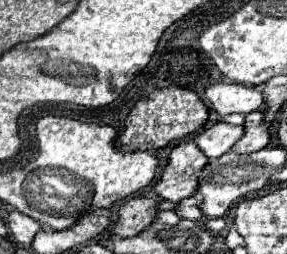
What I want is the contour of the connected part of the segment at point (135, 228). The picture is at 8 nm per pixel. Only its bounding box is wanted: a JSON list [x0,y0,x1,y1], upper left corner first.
[113,198,159,238]

